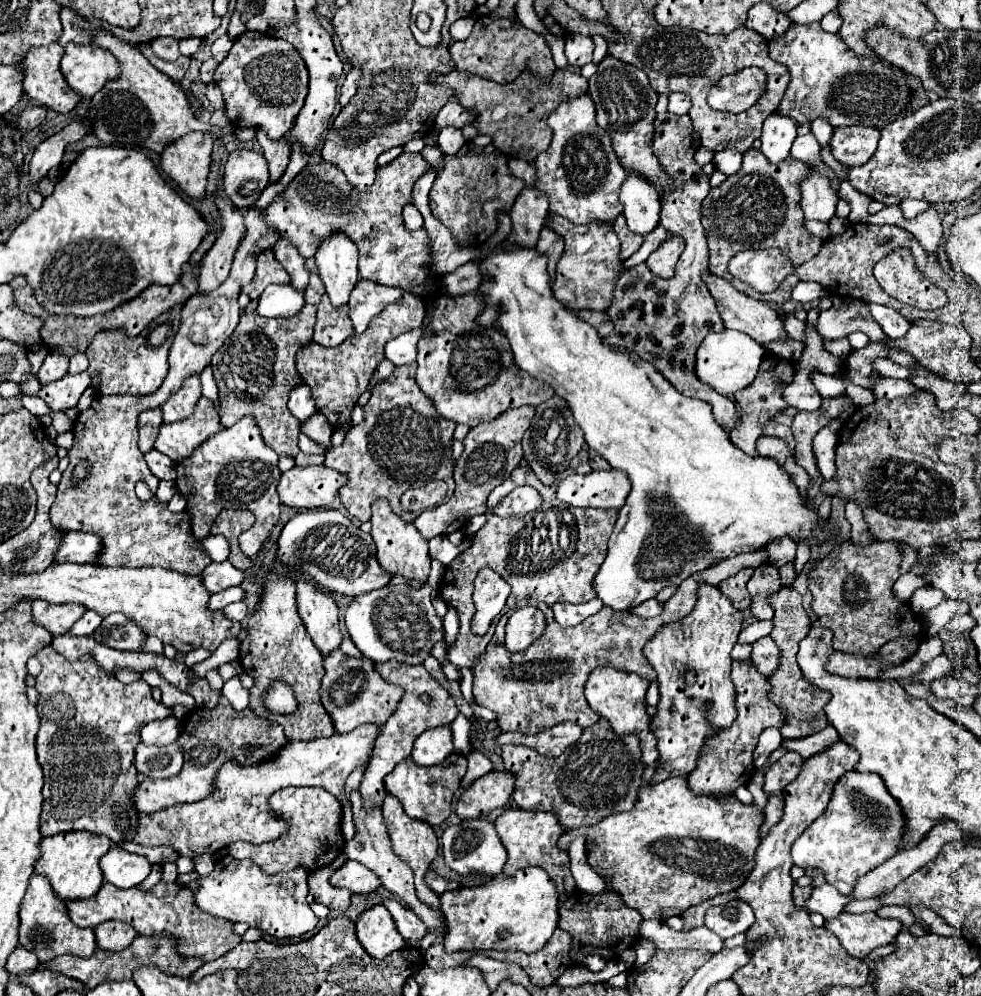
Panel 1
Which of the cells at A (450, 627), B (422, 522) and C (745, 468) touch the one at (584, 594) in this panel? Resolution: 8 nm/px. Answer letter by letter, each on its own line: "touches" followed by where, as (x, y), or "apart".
A: touches (457, 625)
B: touches (496, 486)
C: touches (605, 555)

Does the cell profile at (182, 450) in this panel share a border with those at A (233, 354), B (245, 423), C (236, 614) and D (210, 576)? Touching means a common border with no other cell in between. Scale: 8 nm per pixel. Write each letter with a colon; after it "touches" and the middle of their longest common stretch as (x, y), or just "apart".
A: touches (219, 420)
B: touches (200, 446)
C: apart
D: apart

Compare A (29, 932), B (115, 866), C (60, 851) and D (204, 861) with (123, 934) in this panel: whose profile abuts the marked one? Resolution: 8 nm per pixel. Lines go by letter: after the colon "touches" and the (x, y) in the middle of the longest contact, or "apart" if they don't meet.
A: touches (95, 938)
B: apart
C: apart
D: apart

